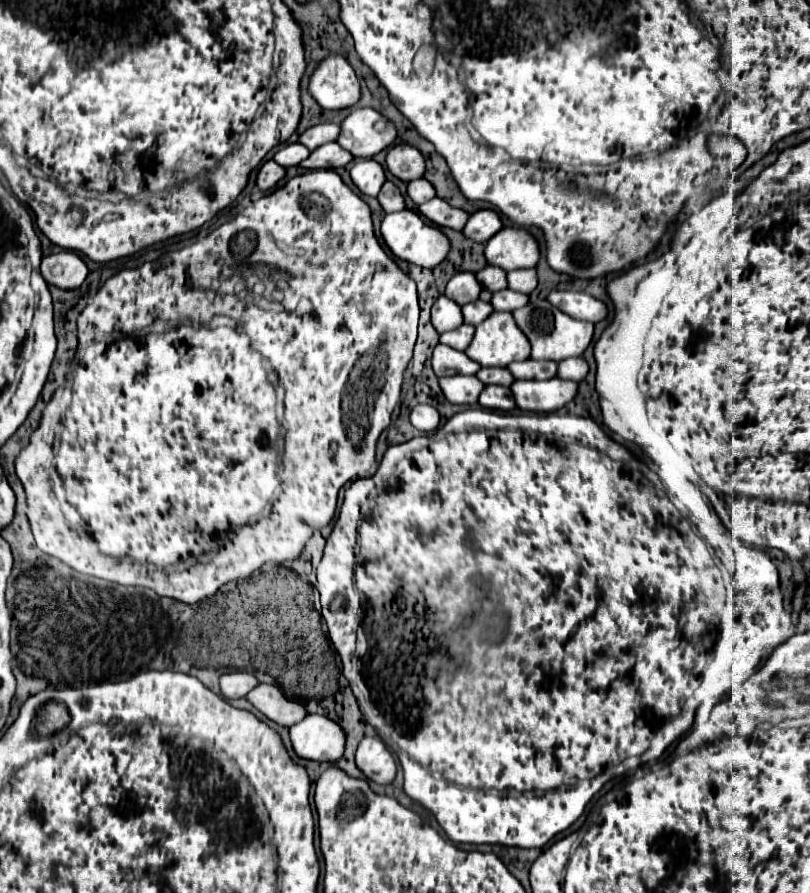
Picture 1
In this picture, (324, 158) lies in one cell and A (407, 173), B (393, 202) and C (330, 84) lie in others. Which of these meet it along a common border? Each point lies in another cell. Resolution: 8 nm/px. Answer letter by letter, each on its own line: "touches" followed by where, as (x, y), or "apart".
A: apart
B: apart
C: apart

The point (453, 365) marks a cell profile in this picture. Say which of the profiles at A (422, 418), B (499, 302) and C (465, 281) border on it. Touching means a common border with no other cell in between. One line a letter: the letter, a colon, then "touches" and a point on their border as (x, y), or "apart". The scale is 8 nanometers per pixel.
A: apart
B: apart
C: apart

